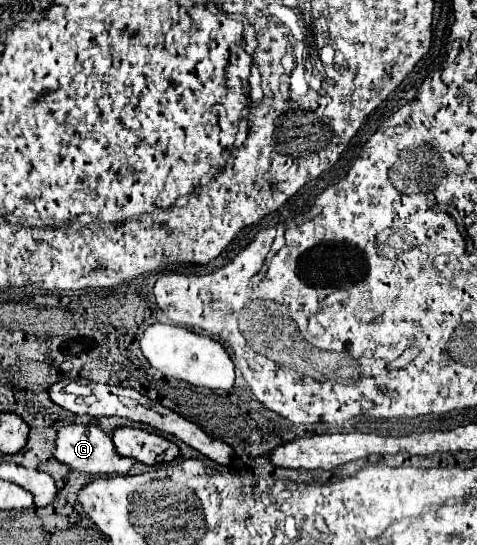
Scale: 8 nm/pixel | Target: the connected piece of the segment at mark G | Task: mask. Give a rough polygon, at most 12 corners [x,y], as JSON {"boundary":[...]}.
{"boundary":[[67,425],[53,455],[85,475],[129,473],[97,425]]}

